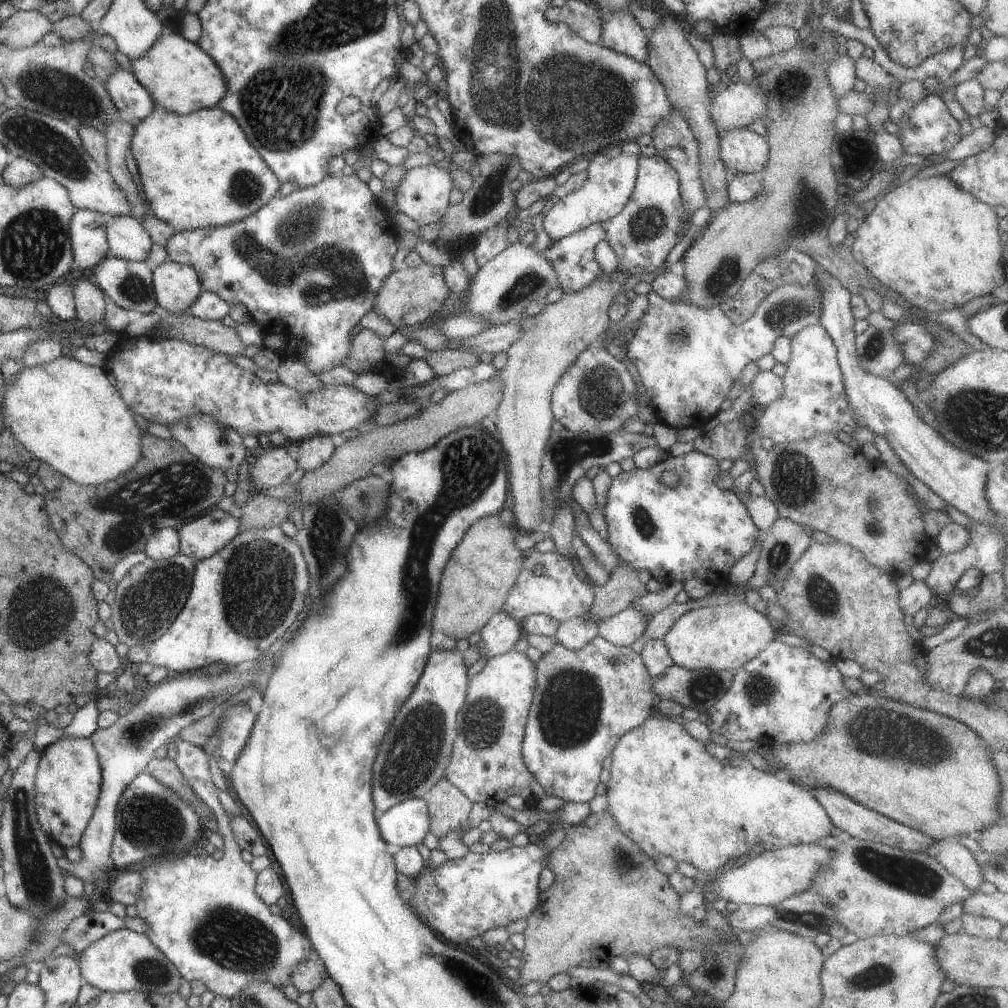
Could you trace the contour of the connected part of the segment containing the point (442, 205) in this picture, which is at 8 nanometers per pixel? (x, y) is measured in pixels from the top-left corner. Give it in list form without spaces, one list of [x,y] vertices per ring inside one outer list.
[[[435,162],[411,168],[406,171],[394,190],[397,210],[398,212],[404,212],[412,220],[416,220],[420,227],[429,225],[443,218],[449,207],[450,192],[454,187],[451,169],[442,169],[436,166]]]

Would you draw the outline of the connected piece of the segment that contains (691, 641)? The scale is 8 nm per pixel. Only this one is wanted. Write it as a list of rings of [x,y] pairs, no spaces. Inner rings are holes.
[[[731,601],[685,612],[661,639],[674,665],[692,670],[735,671],[760,654],[778,635],[768,615],[756,611],[746,602]]]

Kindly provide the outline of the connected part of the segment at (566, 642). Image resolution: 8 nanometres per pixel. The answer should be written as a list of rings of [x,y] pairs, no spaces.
[[[579,616],[570,617],[553,634],[558,643],[570,650],[581,649],[599,634],[599,623],[594,619],[584,620]]]

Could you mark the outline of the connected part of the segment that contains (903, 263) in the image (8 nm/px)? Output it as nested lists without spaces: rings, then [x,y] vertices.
[[[916,173],[908,180],[895,183],[890,189],[876,197],[877,204],[872,212],[859,223],[855,232],[854,243],[851,246],[852,254],[879,280],[885,287],[899,292],[906,300],[909,300],[916,309],[924,311],[944,312],[953,308],[960,310],[969,300],[976,296],[984,296],[991,292],[1000,284],[1005,282],[1006,265],[1002,257],[1003,246],[1000,237],[999,219],[996,215],[996,208],[980,202],[975,196],[964,192],[958,188],[953,180],[951,181],[945,174],[922,177]]]

